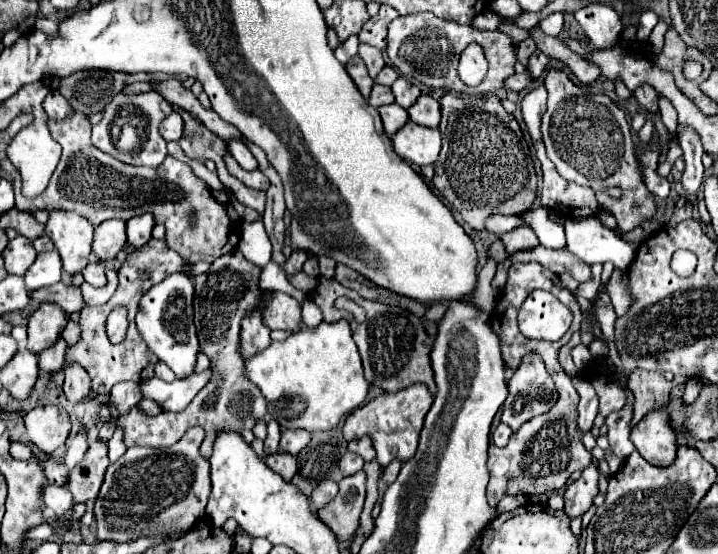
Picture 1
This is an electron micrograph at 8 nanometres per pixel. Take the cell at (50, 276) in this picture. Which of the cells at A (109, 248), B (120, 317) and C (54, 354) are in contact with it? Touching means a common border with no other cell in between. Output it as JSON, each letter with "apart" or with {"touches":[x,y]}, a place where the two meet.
{"A":"apart","B":"apart","C":"apart"}

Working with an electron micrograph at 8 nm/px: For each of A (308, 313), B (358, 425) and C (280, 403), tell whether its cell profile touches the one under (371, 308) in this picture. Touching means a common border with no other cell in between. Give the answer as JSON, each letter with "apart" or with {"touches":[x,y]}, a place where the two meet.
{"A":{"touches":[318,306]},"B":{"touches":[412,385]},"C":{"touches":[359,355]}}

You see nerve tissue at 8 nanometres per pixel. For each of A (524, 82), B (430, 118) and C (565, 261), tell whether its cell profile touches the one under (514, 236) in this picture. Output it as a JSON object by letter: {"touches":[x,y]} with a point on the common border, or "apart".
{"A":"apart","B":"apart","C":{"touches":[524,250]}}

